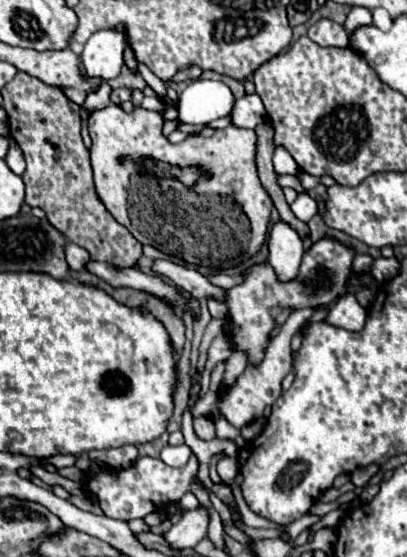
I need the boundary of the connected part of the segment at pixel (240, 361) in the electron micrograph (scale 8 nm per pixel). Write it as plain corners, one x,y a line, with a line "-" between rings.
233,349
225,367
225,377
223,377
225,385
229,385
229,381
235,381
241,375
241,369
245,369
245,365
247,365
247,353
241,349

